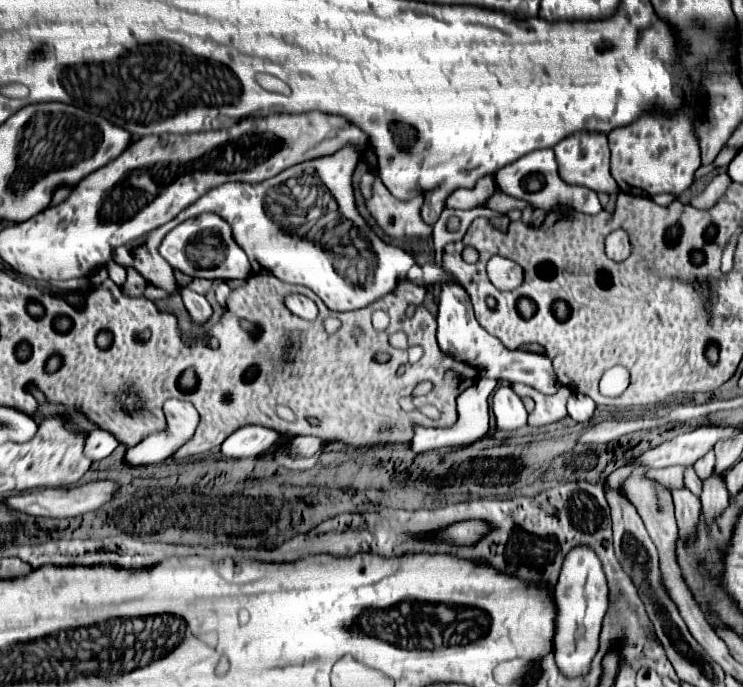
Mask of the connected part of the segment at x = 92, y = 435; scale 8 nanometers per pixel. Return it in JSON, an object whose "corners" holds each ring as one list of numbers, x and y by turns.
{"corners":[[91,430,85,438,85,448,83,448,83,454,89,458,89,460,103,460,107,458,115,448,119,446,119,442,113,438,113,434,105,432,105,430]]}

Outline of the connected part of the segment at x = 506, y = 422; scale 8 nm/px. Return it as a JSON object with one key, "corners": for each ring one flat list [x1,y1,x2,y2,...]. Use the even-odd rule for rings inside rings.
{"corners":[[501,386,493,394,493,412,497,418,497,430,509,432,527,424,527,410,523,400,511,386]]}

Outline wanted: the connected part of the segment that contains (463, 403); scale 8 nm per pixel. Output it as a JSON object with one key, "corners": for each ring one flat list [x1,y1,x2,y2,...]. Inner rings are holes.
{"corners":[[481,378,479,384,473,384,473,394,459,394,459,420,443,430,427,430,417,426,415,436,411,440,413,452,427,452,427,450,437,450,437,448,453,448,453,446,469,446,489,434,489,394,495,390,497,382]]}

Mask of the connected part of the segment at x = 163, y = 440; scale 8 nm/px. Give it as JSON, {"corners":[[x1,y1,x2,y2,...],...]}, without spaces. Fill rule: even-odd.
{"corners":[[169,399,164,403,163,411,167,416,167,430,151,434,137,446,129,448,125,456,129,466,147,466,163,462,171,458,173,452,193,436,199,422,199,414,189,402]]}

